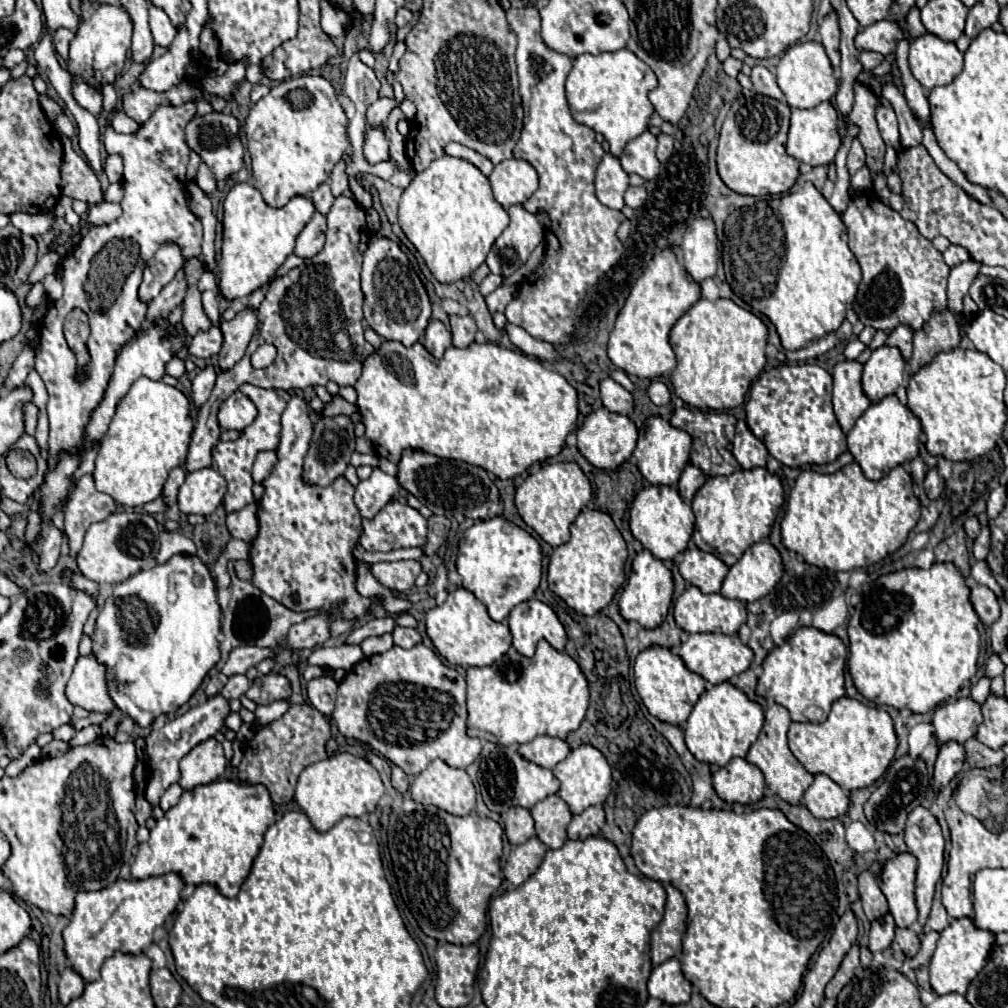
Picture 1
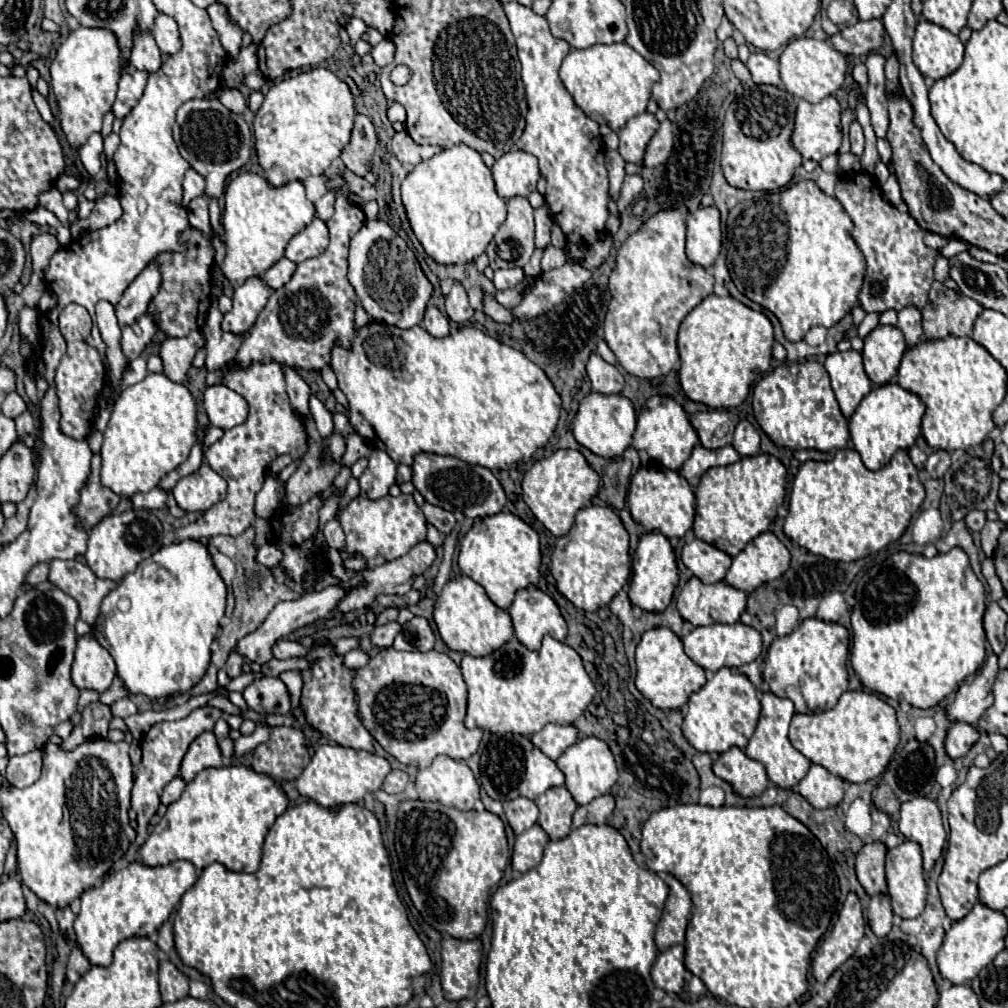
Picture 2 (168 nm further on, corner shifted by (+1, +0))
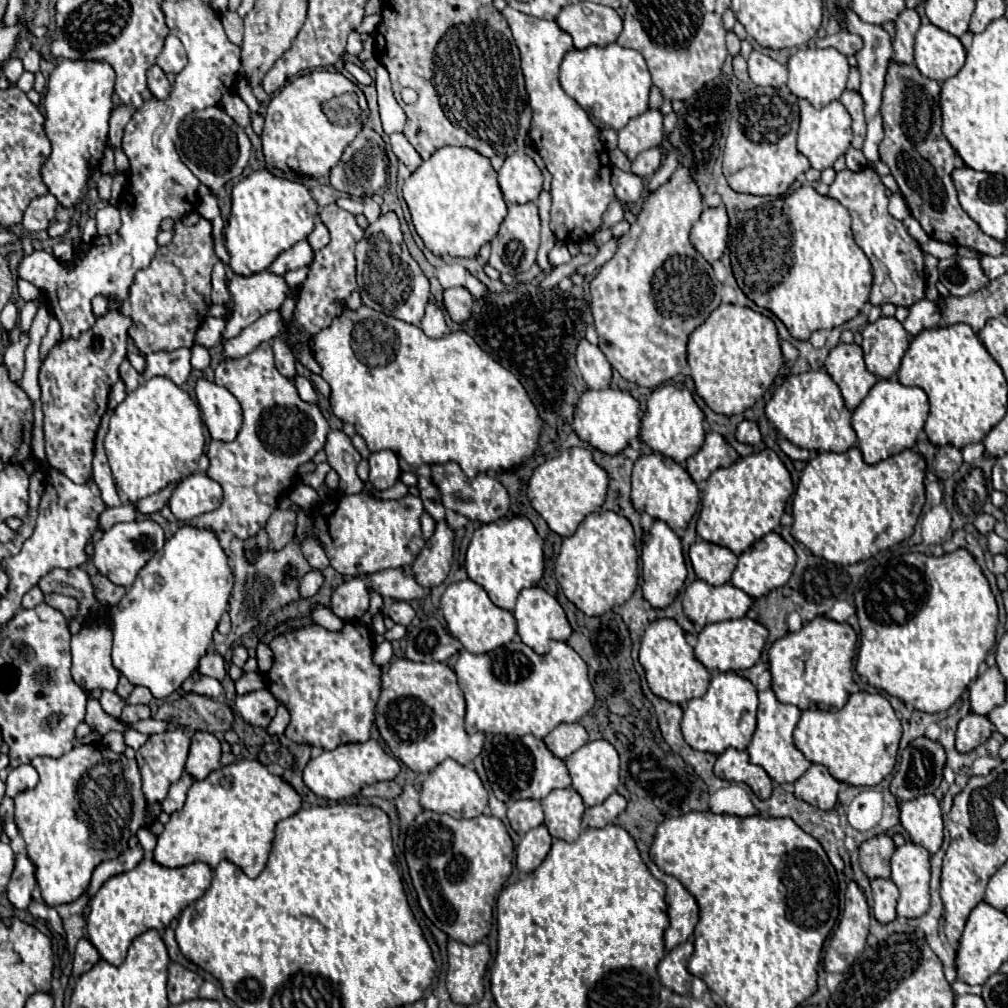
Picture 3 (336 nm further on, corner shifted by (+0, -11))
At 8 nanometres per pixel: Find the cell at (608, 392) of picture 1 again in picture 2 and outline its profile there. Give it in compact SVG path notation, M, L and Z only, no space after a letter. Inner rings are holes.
M591 352L587 360L587 376L593 390L599 394L621 394L625 384L621 372L613 364L605 362L597 352Z

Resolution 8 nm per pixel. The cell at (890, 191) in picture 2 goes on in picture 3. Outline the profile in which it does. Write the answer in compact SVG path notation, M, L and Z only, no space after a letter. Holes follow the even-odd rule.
M892 193L892 195L890 195L888 211L890 211L890 215L892 215L892 217L896 217L896 219L900 219L900 221L902 221L904 217L908 217L908 215L910 215L910 211L908 211L908 207L906 207L904 199L902 199L898 193Z

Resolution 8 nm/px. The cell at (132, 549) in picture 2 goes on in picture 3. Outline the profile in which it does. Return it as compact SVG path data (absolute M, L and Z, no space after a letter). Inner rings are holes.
M136 519L136 521L130 521L130 523L118 523L112 529L108 529L100 541L94 543L92 563L98 569L98 573L102 573L114 585L130 587L134 583L138 571L162 547L164 547L164 531L162 531L162 527L156 521Z

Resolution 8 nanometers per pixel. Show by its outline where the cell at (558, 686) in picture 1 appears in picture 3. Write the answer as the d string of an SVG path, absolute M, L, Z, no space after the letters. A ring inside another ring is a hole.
M518 637L486 655L462 651L456 667L458 685L466 697L466 731L494 735L546 737L560 723L580 721L596 703L582 657L562 641L550 641L546 655L534 653Z

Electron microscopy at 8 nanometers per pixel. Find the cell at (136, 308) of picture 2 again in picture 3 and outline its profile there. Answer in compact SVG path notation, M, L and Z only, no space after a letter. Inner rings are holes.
M120 309L108 311L104 317L96 319L96 325L90 329L90 335L82 339L68 339L66 343L56 343L40 369L40 389L42 389L42 411L44 411L44 435L46 435L46 457L52 467L62 471L74 483L84 483L90 479L92 471L92 453L94 437L100 425L102 415L108 407L110 387L118 381L118 367L126 357L128 347L128 329L132 327L132 317L120 313Z

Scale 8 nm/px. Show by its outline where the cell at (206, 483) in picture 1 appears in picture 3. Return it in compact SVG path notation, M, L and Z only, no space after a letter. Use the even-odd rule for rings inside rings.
M192 473L178 483L168 505L178 521L216 511L222 503L222 487L204 473Z

